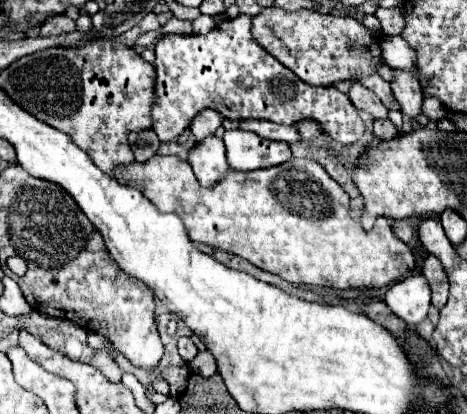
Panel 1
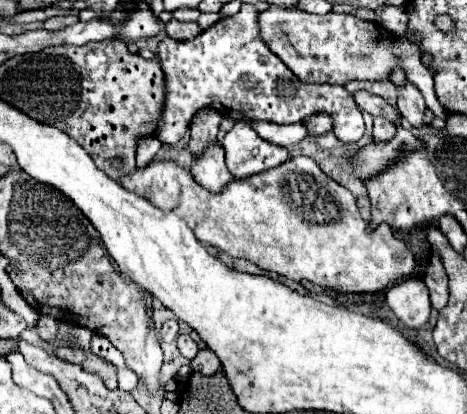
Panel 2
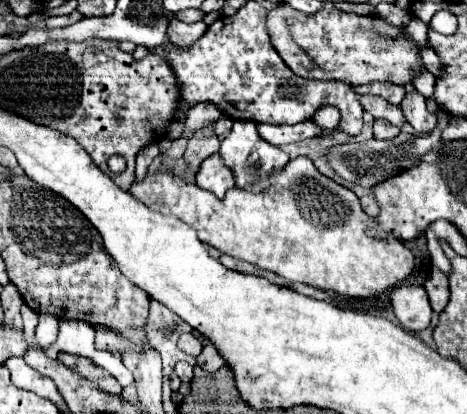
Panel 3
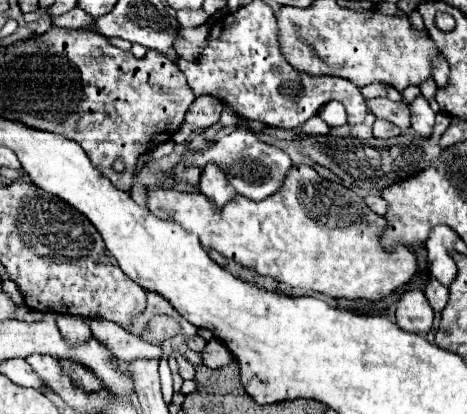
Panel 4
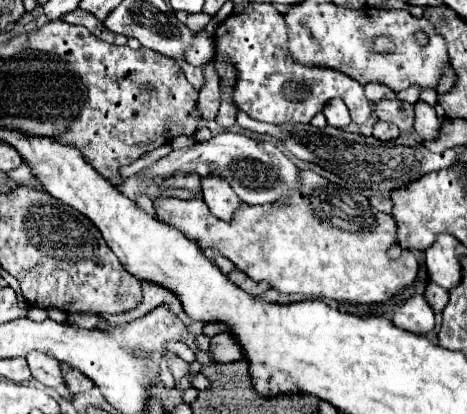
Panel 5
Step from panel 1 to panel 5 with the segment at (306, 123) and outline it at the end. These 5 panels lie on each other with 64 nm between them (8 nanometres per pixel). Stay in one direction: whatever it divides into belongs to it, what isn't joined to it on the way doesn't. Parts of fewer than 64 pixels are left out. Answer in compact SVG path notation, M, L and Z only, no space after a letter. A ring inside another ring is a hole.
M330 100L324 108L324 116L328 120L330 126L338 126L338 128L346 128L350 124L350 114L348 108L340 102L340 100Z

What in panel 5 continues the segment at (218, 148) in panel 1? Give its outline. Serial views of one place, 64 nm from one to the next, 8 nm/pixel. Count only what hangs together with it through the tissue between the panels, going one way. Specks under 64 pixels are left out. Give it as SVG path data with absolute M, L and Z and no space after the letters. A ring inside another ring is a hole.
M208 176L202 180L202 196L208 208L212 210L212 214L226 222L232 220L242 206L242 202L234 194L234 190L228 186L228 182L220 180L218 176Z

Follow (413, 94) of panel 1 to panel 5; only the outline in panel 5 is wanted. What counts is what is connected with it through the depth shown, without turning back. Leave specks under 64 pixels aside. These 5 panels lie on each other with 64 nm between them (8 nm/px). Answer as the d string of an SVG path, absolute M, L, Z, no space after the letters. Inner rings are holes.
M416 102L416 120L414 120L414 130L420 134L422 140L436 140L440 132L440 122L432 106L424 102Z

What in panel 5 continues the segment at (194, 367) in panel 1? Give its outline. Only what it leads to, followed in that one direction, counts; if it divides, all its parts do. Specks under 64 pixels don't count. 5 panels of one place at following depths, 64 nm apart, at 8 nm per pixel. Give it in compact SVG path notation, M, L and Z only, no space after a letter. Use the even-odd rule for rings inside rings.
M220 332L212 338L210 354L216 362L236 362L244 358L244 350L232 332Z

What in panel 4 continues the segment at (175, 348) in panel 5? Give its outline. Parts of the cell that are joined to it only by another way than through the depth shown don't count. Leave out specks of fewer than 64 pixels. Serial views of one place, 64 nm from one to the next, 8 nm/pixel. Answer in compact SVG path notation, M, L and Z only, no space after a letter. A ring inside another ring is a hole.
M94 318L90 322L90 330L98 340L104 340L104 344L108 344L112 348L112 352L116 352L116 356L120 356L120 360L152 360L152 358L160 358L162 356L162 348L148 344L136 336L132 336L130 332L126 332L122 326L110 322L110 320L102 320L102 318Z

